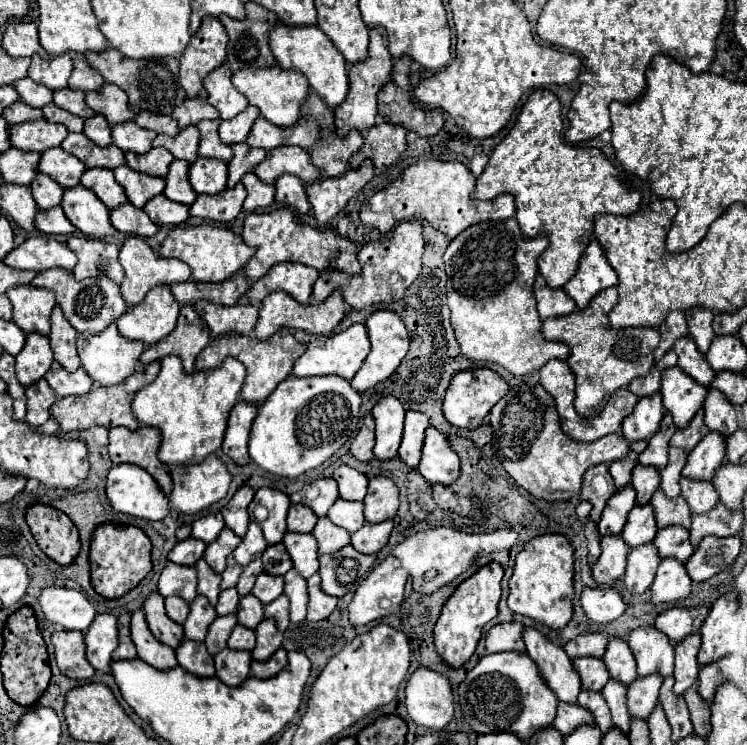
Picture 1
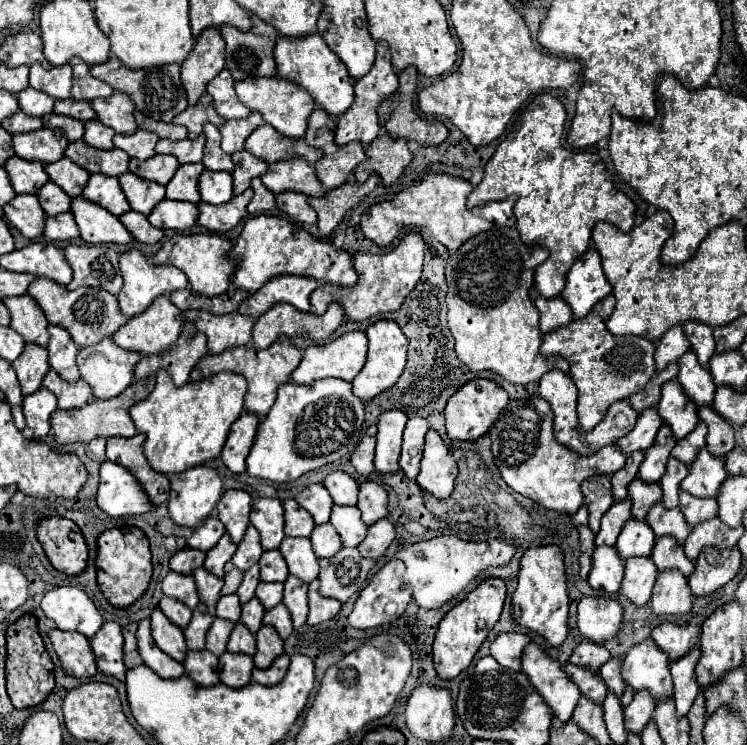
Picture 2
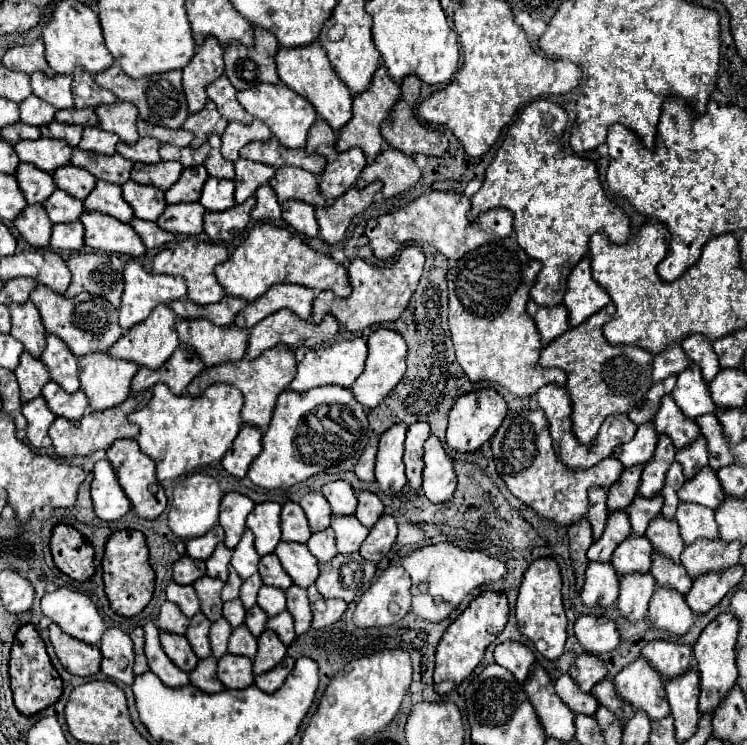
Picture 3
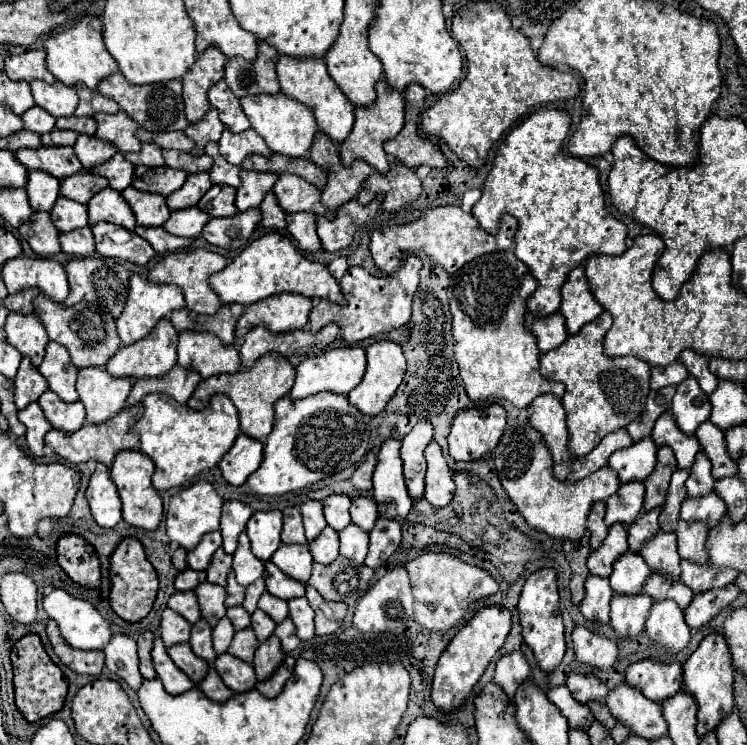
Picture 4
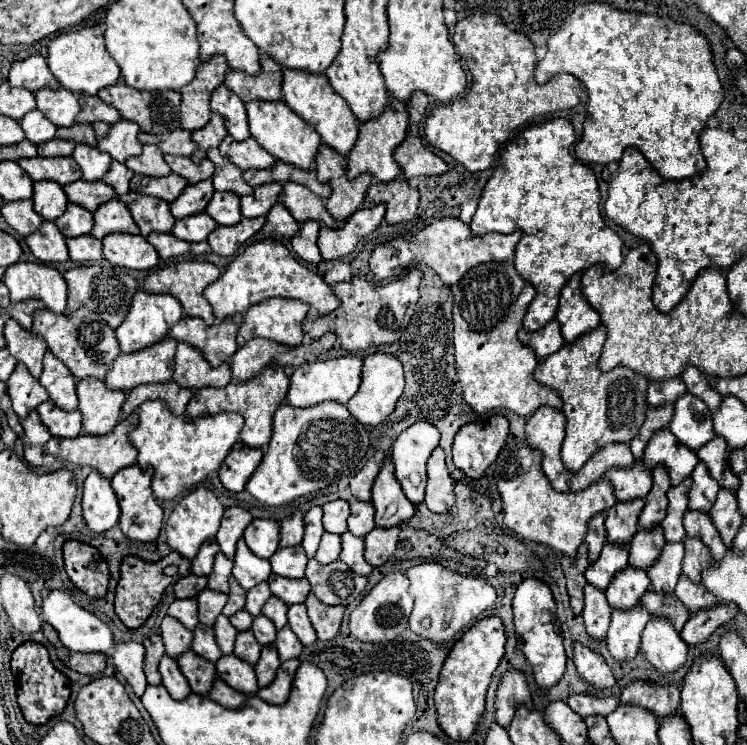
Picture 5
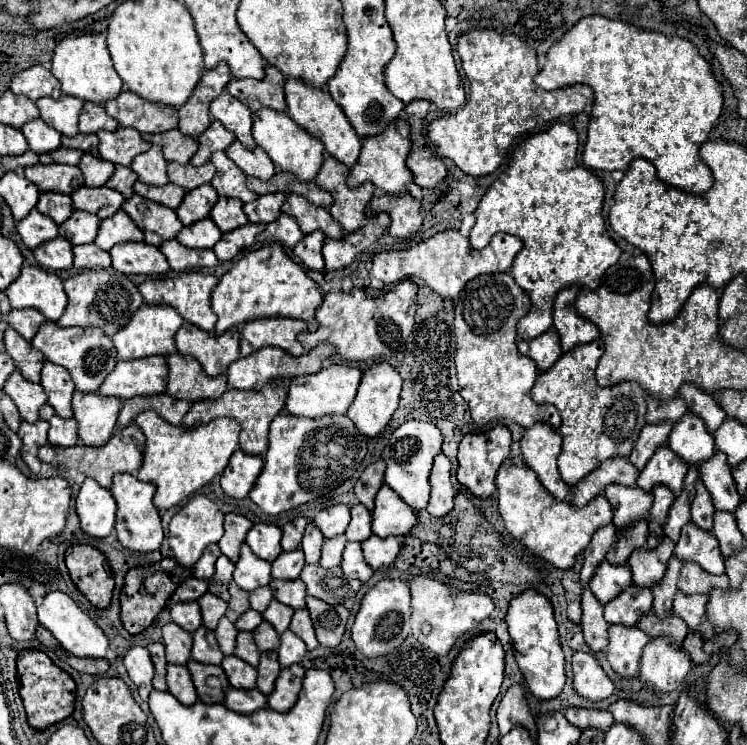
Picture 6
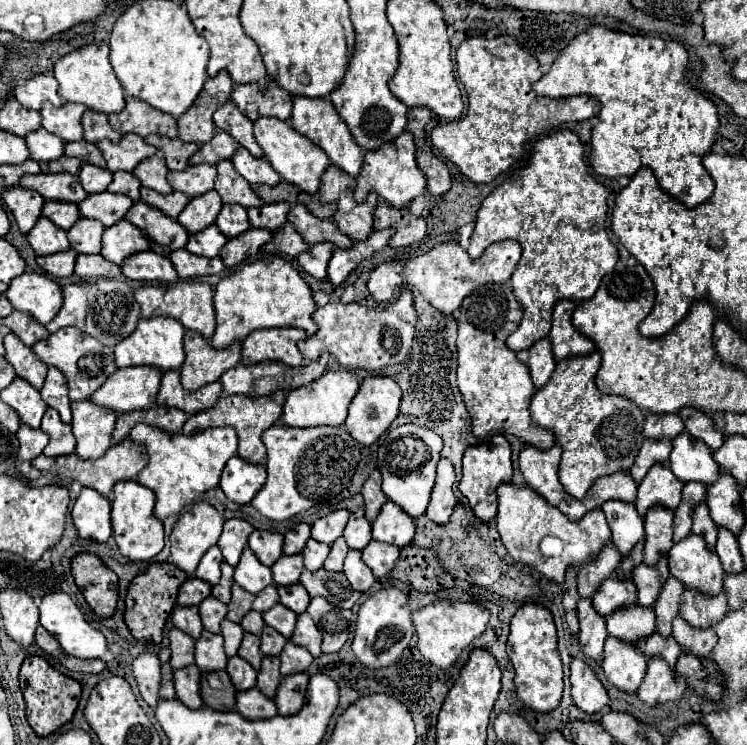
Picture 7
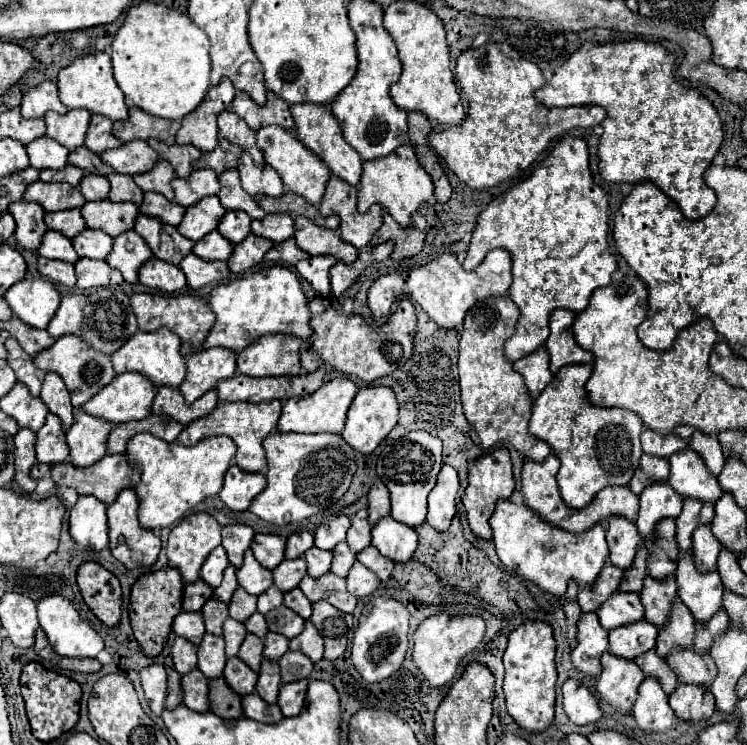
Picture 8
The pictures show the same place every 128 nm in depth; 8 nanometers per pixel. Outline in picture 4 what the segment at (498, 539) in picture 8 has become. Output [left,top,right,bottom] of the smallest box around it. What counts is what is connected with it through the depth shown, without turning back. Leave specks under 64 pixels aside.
[492,402,620,540]

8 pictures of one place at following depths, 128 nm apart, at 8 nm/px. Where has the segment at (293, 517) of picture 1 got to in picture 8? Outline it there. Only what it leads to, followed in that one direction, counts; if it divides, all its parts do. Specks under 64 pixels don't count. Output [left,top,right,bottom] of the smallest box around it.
[286,530,314,558]

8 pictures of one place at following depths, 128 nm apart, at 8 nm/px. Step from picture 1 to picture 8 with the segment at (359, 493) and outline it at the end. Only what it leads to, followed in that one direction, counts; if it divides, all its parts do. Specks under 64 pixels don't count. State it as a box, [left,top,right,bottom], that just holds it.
[314,516,350,550]

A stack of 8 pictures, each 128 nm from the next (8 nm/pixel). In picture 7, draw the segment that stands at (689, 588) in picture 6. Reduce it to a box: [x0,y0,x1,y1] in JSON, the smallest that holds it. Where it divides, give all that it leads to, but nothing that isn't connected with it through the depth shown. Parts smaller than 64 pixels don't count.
[680,588,728,628]

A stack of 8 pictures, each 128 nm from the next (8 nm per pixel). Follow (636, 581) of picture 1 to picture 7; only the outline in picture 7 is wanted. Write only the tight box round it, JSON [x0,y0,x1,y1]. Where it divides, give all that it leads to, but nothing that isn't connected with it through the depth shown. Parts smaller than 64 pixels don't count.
[602,638,646,692]

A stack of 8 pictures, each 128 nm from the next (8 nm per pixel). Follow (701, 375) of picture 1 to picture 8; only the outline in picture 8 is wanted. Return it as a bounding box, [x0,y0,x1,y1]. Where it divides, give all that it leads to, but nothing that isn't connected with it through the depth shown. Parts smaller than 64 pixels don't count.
[670,448,722,502]

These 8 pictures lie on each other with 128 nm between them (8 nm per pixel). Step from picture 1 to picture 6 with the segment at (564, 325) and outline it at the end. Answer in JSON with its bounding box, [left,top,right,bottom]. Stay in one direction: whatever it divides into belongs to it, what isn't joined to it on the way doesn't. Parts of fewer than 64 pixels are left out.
[532,338,646,486]

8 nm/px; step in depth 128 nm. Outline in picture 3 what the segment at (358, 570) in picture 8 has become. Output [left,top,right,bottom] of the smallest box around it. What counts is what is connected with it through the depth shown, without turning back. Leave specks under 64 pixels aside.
[332,514,368,554]

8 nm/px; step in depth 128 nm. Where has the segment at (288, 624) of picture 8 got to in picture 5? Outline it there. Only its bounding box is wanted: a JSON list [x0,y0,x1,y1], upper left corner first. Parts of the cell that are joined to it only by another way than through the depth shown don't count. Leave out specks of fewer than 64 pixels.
[262,596,288,630]

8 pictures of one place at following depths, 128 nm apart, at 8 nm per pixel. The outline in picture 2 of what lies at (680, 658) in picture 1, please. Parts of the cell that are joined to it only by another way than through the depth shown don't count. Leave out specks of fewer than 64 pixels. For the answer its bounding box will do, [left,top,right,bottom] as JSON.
[670,648,700,716]

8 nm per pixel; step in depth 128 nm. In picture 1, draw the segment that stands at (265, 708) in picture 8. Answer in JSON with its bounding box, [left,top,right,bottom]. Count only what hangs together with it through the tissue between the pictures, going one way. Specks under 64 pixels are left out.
[176,638,214,676]

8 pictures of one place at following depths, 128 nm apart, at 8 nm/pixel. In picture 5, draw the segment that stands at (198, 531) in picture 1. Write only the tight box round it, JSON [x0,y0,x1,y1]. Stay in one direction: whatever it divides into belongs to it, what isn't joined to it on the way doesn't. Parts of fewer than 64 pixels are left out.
[190,538,220,576]

